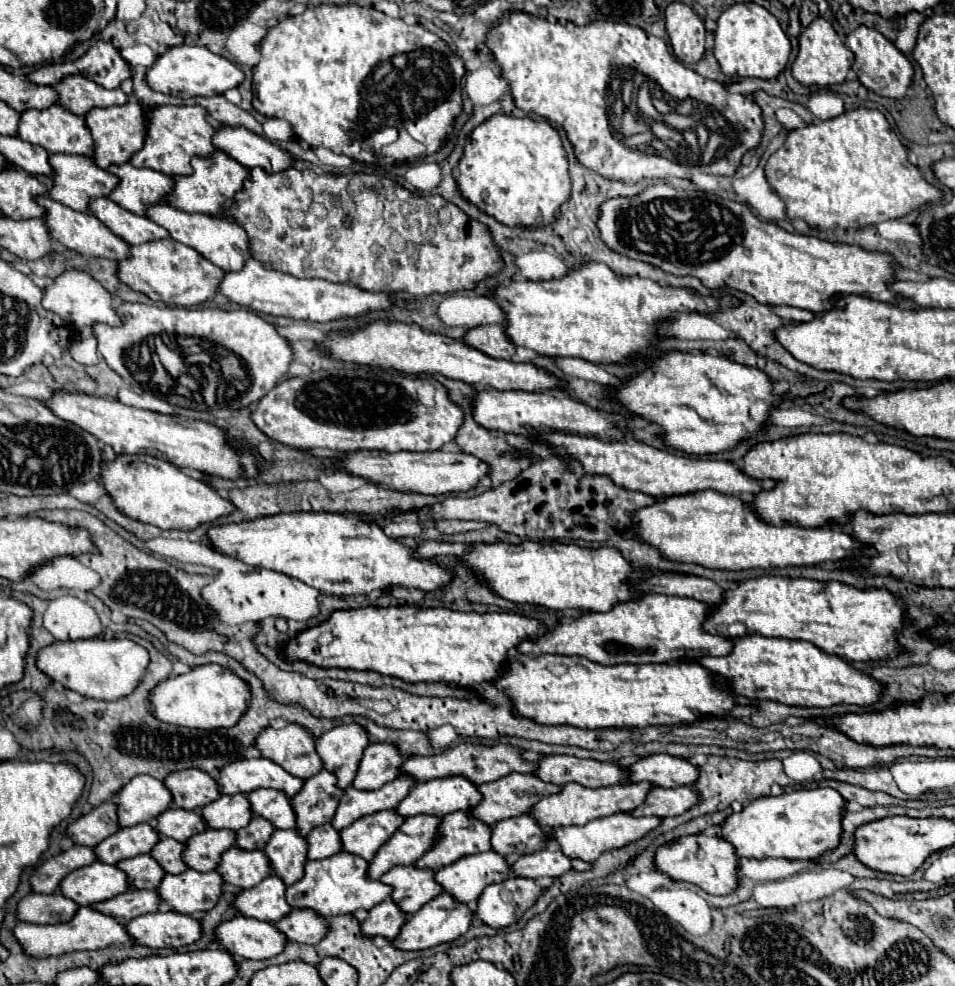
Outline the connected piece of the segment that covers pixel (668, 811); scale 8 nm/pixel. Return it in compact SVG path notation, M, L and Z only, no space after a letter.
M679 786L679 788L653 788L637 810L631 814L635 816L679 816L687 812L691 806L701 802L701 794L691 786Z

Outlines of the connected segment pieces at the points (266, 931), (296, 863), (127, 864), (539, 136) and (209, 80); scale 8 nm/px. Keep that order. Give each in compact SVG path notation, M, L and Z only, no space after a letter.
M235 916L217 926L217 942L237 958L265 960L283 952L287 938L269 922L259 922L247 916Z
M275 830L271 842L265 846L265 852L271 860L273 872L283 878L289 886L303 878L303 868L307 864L307 840L299 830Z
M149 854L121 860L117 866L131 878L131 886L133 888L143 888L143 890L157 888L161 884L163 876L167 874L159 866L159 862L153 856L149 856Z
M507 114L491 116L473 130L459 170L461 194L505 226L549 226L557 220L561 204L571 198L567 152L549 122Z
M185 44L169 48L165 54L157 58L157 62L147 72L147 84L153 90L171 94L177 98L219 96L231 88L237 88L243 80L245 80L245 74L235 62L211 52L205 46L185 46Z

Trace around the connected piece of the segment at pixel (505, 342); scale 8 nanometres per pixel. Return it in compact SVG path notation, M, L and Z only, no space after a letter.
M503 324L471 328L467 332L467 336L463 338L463 342L467 342L469 346L485 352L487 356L503 358L503 360L511 360L511 356L515 354L515 348L517 348L509 340L509 336L505 334L505 326Z

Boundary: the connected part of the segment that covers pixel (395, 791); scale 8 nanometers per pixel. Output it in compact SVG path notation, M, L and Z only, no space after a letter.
M407 774L401 776L393 782L383 784L379 790L357 790L353 786L349 786L339 802L337 814L333 818L333 826L337 830L347 828L349 824L353 824L357 818L367 816L367 814L375 814L381 810L393 810L399 806L399 802L409 794L409 790L415 786L417 782Z

